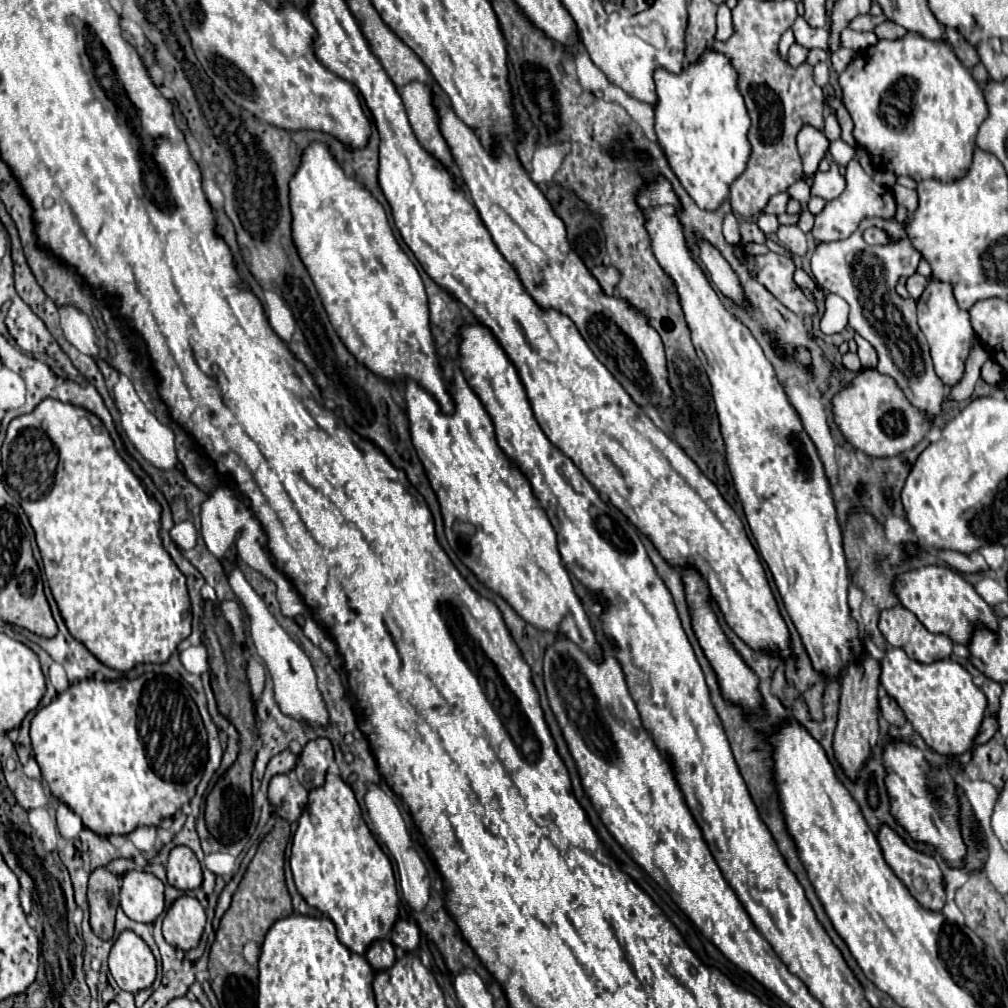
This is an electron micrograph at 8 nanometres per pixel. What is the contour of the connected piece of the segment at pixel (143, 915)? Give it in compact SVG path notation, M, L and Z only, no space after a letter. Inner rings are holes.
M126 872L120 906L130 920L150 924L164 912L164 884L150 872Z

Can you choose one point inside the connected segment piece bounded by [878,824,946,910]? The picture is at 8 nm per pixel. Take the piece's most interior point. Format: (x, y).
(918, 871)

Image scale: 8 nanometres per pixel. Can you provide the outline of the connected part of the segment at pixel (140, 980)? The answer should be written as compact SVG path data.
M128 930L114 942L108 966L116 984L130 994L150 988L156 980L156 960L150 948L140 936Z

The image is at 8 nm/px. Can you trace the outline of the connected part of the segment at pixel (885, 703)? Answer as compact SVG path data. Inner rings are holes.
M884 694L884 696L880 698L880 714L884 716L884 720L886 720L890 726L896 726L896 728L904 726L904 722L906 722L904 712L902 712L900 706L896 704L896 700L890 698L888 694Z

